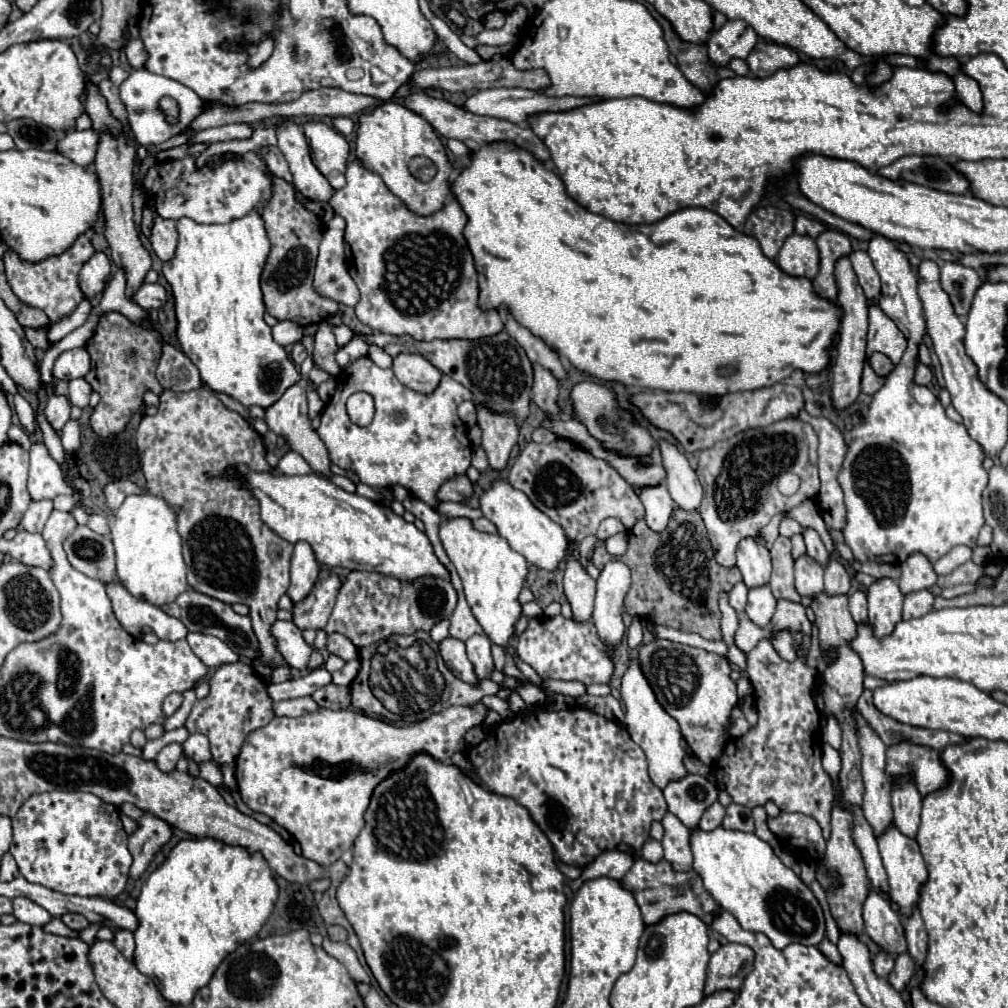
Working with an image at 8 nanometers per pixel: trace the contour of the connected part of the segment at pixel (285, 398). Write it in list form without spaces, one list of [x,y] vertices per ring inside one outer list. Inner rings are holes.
[[[294,385],[290,387],[272,407],[266,409],[266,423],[268,423],[268,429],[272,429],[278,437],[284,437],[290,445],[292,451],[300,453],[306,463],[312,467],[314,473],[322,475],[322,477],[332,477],[332,471],[330,471],[330,457],[328,457],[328,451],[326,451],[326,445],[322,443],[318,431],[312,429],[310,425],[310,417],[308,417],[308,403],[306,403],[306,391],[302,385]]]

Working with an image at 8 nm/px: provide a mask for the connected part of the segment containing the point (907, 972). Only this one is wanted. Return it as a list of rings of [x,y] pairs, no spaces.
[[[902,953],[902,955],[896,957],[896,965],[894,965],[894,971],[888,975],[888,983],[890,983],[896,991],[902,991],[902,989],[908,985],[910,977],[914,975],[914,971],[916,971],[914,961],[910,959],[908,953]]]

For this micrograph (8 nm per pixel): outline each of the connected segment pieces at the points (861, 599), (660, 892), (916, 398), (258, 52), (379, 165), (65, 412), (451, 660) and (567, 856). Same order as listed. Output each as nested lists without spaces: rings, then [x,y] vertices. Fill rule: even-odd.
[[[856,591],[848,597],[848,607],[856,623],[866,623],[868,621],[868,609],[866,609],[866,595],[862,591]]]
[[[636,859],[634,865],[630,867],[630,871],[620,879],[620,885],[634,895],[634,899],[642,911],[644,925],[654,925],[654,923],[660,923],[666,915],[686,911],[686,913],[698,915],[698,919],[702,919],[710,927],[710,923],[718,917],[718,911],[720,911],[720,905],[704,889],[702,879],[694,869],[674,871],[670,867],[670,863],[666,863],[666,859],[662,859],[658,863],[650,863],[646,859]]]
[[[882,235],[872,237],[868,255],[882,281],[880,309],[906,335],[908,349],[898,367],[886,377],[886,383],[872,397],[858,425],[844,433],[848,451],[838,473],[838,483],[842,487],[846,503],[846,527],[842,529],[842,533],[858,563],[904,563],[912,553],[922,553],[926,555],[926,559],[930,559],[930,563],[936,563],[956,545],[966,545],[970,549],[976,547],[978,533],[984,525],[982,491],[988,483],[988,473],[982,467],[984,451],[966,433],[964,425],[958,425],[946,417],[944,407],[928,387],[914,385],[912,381],[914,361],[918,355],[918,345],[922,343],[926,333],[926,322],[922,301],[916,293],[918,279],[906,255],[896,249],[894,241]]]
[[[266,37],[264,41],[260,41],[256,47],[252,47],[250,55],[248,55],[248,67],[254,69],[256,65],[262,65],[274,51],[274,39]]]
[[[380,103],[372,113],[366,113],[360,117],[358,139],[356,139],[356,159],[366,169],[372,169],[374,173],[378,173],[382,177],[382,181],[386,183],[386,187],[396,197],[400,197],[404,201],[404,205],[416,215],[422,215],[422,217],[434,215],[450,199],[448,175],[452,173],[452,165],[448,161],[444,143],[438,139],[432,125],[424,117],[420,117],[418,113],[406,109],[398,103]],[[416,155],[424,155],[434,161],[438,173],[434,175],[432,181],[422,183],[410,173],[408,163]]]
[[[52,395],[52,397],[46,401],[44,415],[46,415],[46,421],[48,421],[54,429],[62,429],[62,427],[68,423],[68,419],[70,419],[70,401],[68,401],[66,397]]]
[[[452,637],[440,641],[440,655],[442,655],[444,663],[460,675],[462,681],[466,681],[466,683],[478,681],[476,675],[474,675],[474,667],[466,657],[466,645],[462,641],[452,639]]]
[[[574,707],[570,711],[564,711],[564,713],[546,713],[544,709],[542,711],[536,711],[532,715],[518,715],[514,717],[512,721],[508,723],[500,723],[494,731],[492,731],[492,737],[488,737],[486,741],[482,741],[478,747],[470,747],[466,751],[468,759],[474,763],[476,771],[478,771],[478,777],[480,781],[490,787],[490,791],[494,793],[500,793],[500,795],[506,795],[506,797],[512,797],[518,805],[526,807],[532,815],[532,819],[536,821],[536,825],[546,833],[546,837],[550,839],[550,843],[554,845],[556,849],[556,855],[560,857],[562,863],[568,863],[568,865],[574,865],[574,867],[586,867],[588,863],[592,863],[604,849],[618,849],[620,843],[626,843],[628,847],[634,849],[634,853],[638,853],[642,849],[642,845],[646,841],[650,841],[650,825],[652,821],[662,821],[662,815],[668,813],[668,807],[666,807],[666,801],[664,801],[664,795],[662,791],[650,781],[648,777],[648,765],[646,765],[646,755],[644,751],[630,739],[628,731],[624,725],[620,723],[614,723],[614,721],[608,721],[600,715],[594,715],[594,713],[588,713],[586,709],[580,709],[580,707]]]

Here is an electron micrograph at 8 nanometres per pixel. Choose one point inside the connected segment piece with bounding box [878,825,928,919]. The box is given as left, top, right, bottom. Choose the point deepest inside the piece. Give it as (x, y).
(906, 870)

